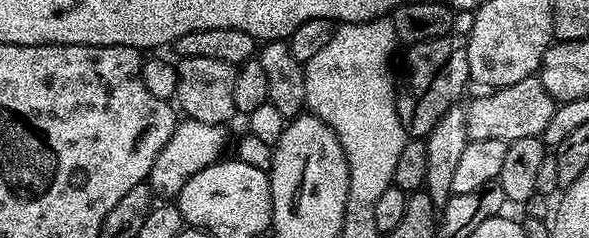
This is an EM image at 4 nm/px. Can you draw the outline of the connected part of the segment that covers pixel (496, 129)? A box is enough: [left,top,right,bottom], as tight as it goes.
[464,75,558,142]

